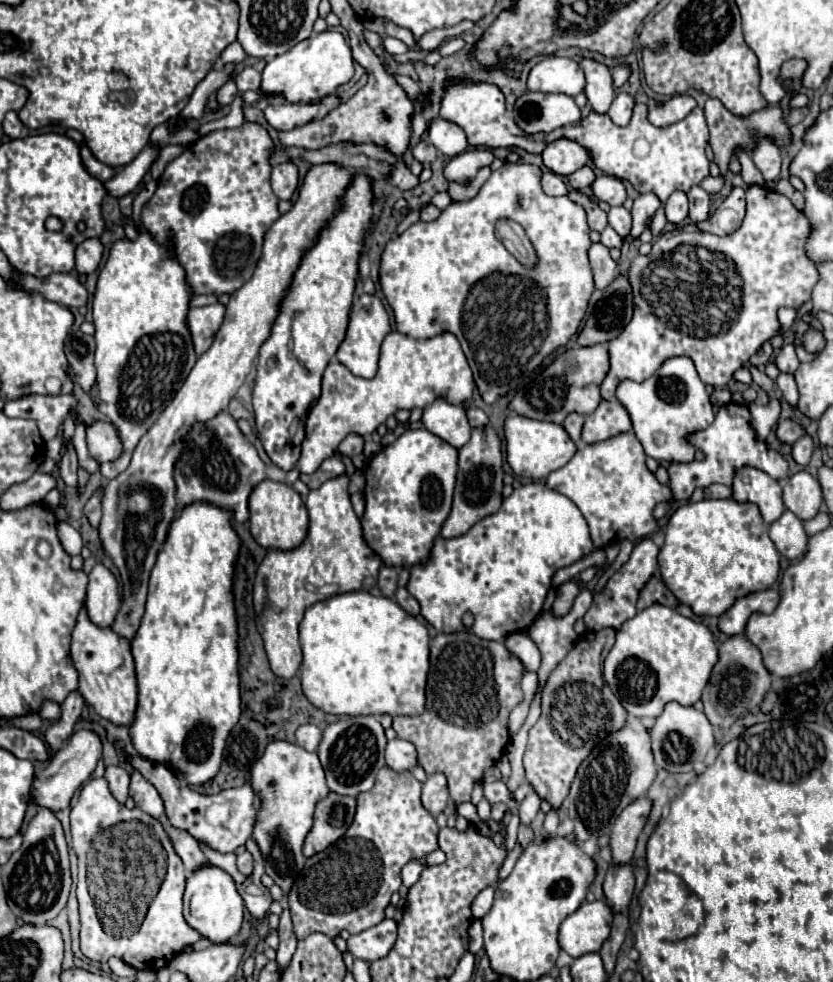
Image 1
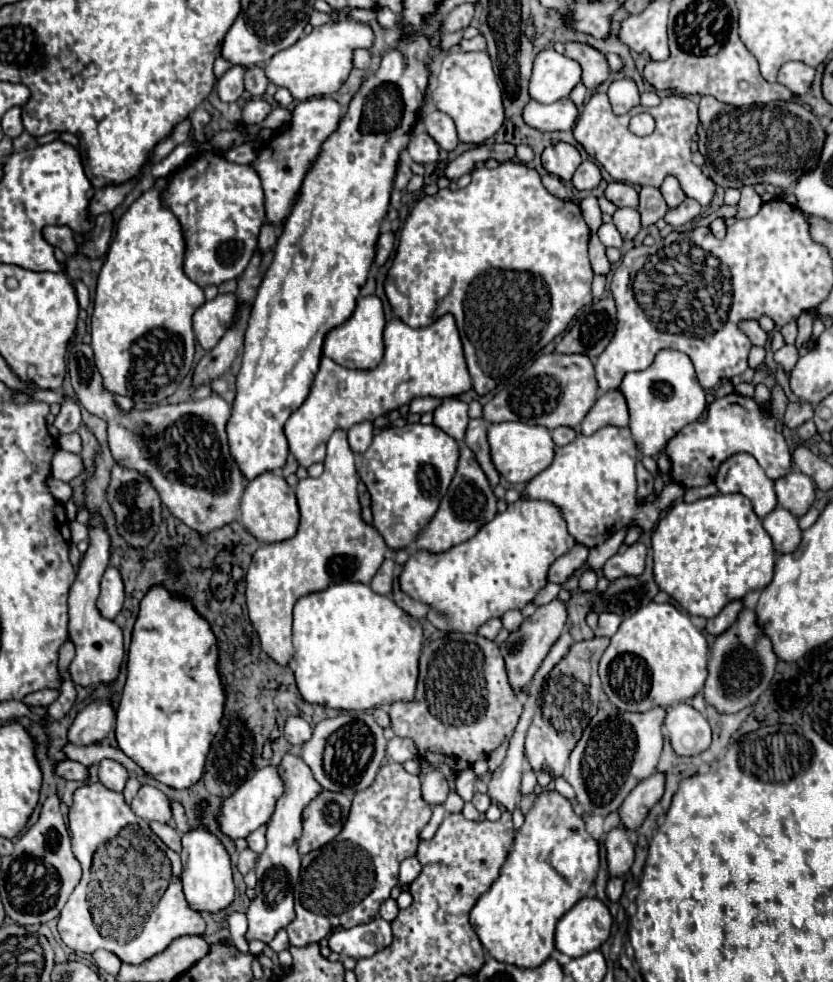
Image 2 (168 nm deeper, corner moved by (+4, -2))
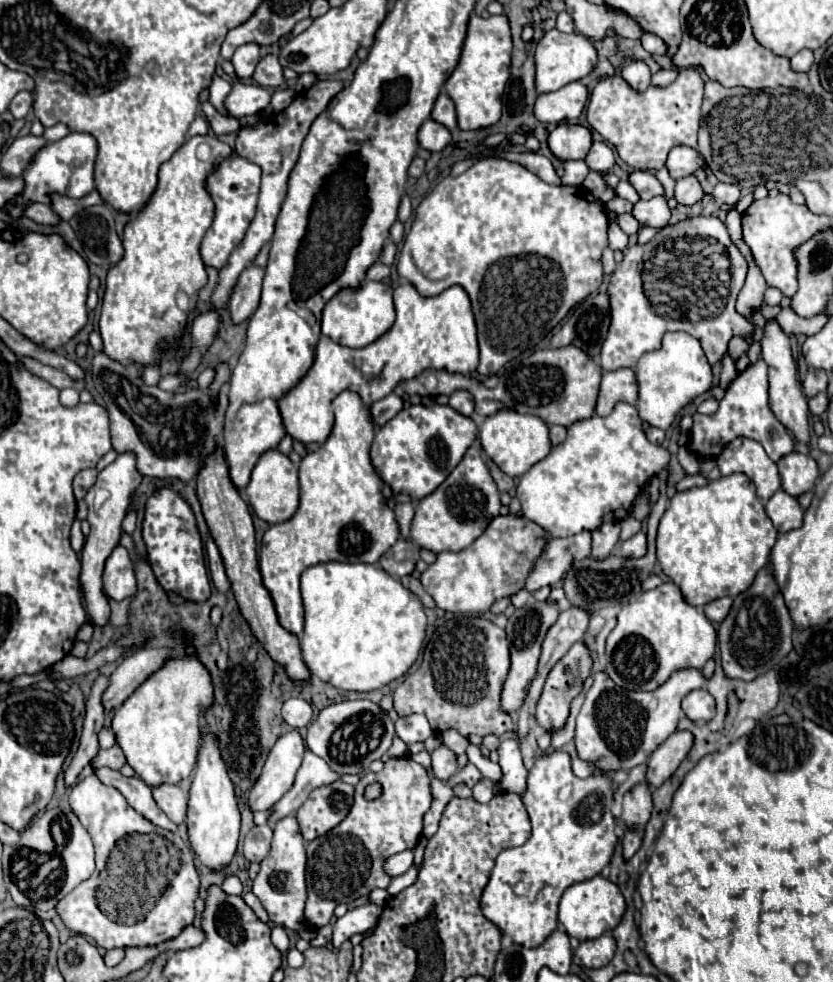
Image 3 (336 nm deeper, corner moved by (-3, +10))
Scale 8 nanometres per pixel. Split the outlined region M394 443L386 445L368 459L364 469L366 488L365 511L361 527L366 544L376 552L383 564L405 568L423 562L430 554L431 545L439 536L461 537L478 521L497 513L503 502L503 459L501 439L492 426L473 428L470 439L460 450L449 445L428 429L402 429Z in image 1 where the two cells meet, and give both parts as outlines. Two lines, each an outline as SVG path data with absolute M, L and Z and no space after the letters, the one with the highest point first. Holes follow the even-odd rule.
M492 426L484 429L473 428L466 445L458 450L457 481L453 492L453 503L448 518L442 525L440 536L445 538L461 537L478 521L497 513L503 502L503 459L500 452L501 439Z
M402 429L394 443L386 445L368 459L364 469L366 488L365 511L361 519L361 527L366 544L376 552L383 564L396 568L405 568L423 562L430 554L431 545L440 536L444 521L450 514L453 503L453 492L457 481L458 450L428 431L428 429Z

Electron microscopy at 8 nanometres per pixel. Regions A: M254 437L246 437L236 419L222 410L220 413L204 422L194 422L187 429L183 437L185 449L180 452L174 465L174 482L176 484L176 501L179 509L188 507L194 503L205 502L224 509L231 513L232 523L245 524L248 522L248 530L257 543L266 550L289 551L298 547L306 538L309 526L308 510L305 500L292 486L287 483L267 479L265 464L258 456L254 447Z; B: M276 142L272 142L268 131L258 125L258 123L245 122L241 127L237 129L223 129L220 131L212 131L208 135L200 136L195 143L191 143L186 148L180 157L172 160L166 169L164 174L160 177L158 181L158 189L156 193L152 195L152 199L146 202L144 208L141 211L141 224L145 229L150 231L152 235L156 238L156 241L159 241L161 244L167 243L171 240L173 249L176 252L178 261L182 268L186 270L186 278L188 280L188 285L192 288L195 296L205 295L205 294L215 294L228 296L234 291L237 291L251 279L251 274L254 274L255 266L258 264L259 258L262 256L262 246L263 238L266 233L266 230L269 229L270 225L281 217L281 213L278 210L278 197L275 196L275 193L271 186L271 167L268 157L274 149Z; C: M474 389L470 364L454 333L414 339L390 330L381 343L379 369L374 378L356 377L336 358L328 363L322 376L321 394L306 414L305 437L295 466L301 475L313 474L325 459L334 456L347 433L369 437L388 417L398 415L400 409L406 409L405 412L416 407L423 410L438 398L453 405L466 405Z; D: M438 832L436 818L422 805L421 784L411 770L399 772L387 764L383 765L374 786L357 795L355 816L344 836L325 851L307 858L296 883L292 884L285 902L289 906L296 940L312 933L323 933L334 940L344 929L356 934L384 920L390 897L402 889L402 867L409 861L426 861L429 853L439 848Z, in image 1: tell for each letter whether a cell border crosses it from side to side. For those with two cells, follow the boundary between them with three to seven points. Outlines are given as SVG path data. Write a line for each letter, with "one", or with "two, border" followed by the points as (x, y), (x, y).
A: two, border (266, 479), (261, 480), (249, 493), (247, 500), (248, 521)
B: one
C: one
D: one

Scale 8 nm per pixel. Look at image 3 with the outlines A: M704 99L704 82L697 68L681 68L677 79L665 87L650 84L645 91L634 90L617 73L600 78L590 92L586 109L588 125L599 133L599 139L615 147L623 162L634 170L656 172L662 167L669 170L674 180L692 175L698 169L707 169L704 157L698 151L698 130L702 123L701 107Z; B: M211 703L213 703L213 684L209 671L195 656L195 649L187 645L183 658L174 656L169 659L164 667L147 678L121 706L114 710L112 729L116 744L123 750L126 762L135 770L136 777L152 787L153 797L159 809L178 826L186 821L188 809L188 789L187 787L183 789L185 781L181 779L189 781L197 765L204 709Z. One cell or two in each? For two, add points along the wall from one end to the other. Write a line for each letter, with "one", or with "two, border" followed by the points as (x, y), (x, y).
A: two, border (697, 148), (676, 144), (668, 152), (665, 166)
B: two, border (182, 783), (164, 783), (152, 788)

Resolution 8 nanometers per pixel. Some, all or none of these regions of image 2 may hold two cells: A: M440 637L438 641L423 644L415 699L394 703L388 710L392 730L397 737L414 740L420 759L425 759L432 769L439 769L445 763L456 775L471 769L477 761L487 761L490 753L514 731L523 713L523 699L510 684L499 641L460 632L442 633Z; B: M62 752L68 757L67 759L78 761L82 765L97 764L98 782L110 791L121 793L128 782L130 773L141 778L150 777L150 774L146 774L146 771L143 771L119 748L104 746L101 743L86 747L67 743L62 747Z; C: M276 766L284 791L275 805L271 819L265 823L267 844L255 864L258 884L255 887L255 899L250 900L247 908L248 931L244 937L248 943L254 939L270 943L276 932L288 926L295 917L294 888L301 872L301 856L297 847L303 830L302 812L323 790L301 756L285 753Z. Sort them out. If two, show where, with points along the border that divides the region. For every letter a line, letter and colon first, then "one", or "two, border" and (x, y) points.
A: one
B: two, border (97, 764), (103, 758), (113, 758), (129, 773)
C: one

